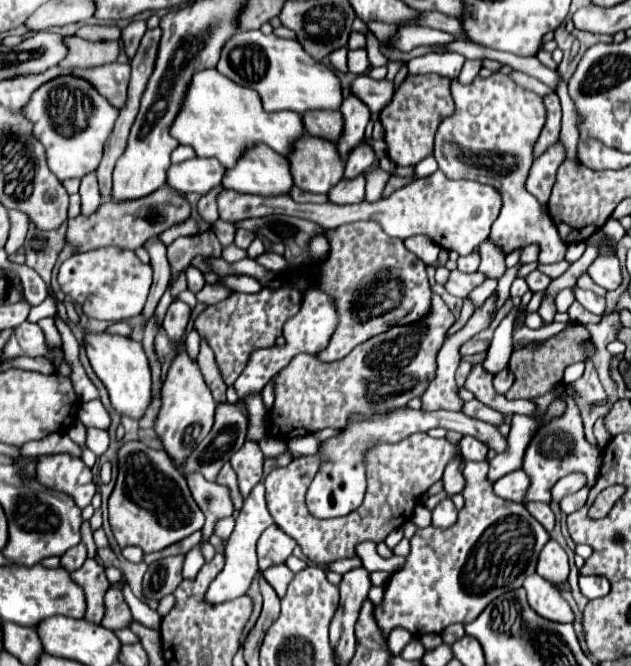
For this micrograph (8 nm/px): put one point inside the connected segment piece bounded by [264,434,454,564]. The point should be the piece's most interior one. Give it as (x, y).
(400, 473)

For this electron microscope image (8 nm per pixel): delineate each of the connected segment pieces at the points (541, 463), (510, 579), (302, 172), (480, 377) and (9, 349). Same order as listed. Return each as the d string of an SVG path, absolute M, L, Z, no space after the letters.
M568 398L568 408L566 408L564 416L554 418L552 422L544 424L536 432L536 436L532 438L532 442L526 450L522 470L532 480L532 484L528 488L528 494L526 494L526 502L528 500L550 502L550 488L556 484L556 480L560 480L562 476L574 474L574 472L584 474L586 476L586 486L592 488L596 484L600 468L602 468L602 450L598 446L592 446L584 438L584 428L582 428L582 418L580 418L578 406L574 404L572 398Z
M466 462L464 466L464 508L458 514L456 526L448 530L438 528L420 528L410 540L410 554L402 570L394 572L384 590L382 606L374 608L374 616L378 626L388 634L394 626L402 626L410 630L414 636L436 632L440 634L450 624L468 624L500 594L508 590L516 590L522 586L524 578L536 570L536 560L544 544L550 540L550 534L528 514L524 504L502 500L494 494L492 482L488 480L488 462Z
M306 136L288 156L294 184L304 192L328 194L344 178L344 158L334 142Z
M472 364L470 368L470 374L464 382L464 388L474 392L474 396L484 402L486 406L498 410L498 412L504 412L504 414L528 414L532 416L536 412L536 406L532 404L532 400L506 400L504 396L498 396L492 388L492 380L494 380L494 374L486 372L482 364Z
M24 322L18 328L14 328L14 334L10 336L8 344L4 346L2 358L16 358L16 356L46 356L52 360L52 364L58 368L62 362L62 350L50 352L44 342L44 334L38 324Z

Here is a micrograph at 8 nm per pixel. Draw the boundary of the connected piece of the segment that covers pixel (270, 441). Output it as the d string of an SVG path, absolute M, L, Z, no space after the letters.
M262 438L258 444L260 444L260 448L262 448L262 452L264 452L266 456L278 456L278 454L282 454L282 452L288 452L286 442L282 442L282 440L278 440L278 438Z

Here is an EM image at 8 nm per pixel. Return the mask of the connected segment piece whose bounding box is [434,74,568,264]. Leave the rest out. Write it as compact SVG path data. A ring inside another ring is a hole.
M492 74L488 78L476 76L472 84L462 86L458 80L452 80L452 96L456 104L454 116L446 118L436 134L436 148L434 148L434 158L438 162L438 168L448 176L448 178L468 178L476 180L482 184L496 186L502 194L502 210L496 222L492 224L490 238L504 248L504 252L512 252L520 246L528 246L532 242L540 244L540 264L552 264L560 262L566 256L568 244L560 238L556 224L552 218L544 212L544 206L524 190L524 180L528 178L528 170L532 166L532 146L536 138L540 136L540 130L544 126L544 104L542 98L530 90L520 88L514 84L506 74Z

